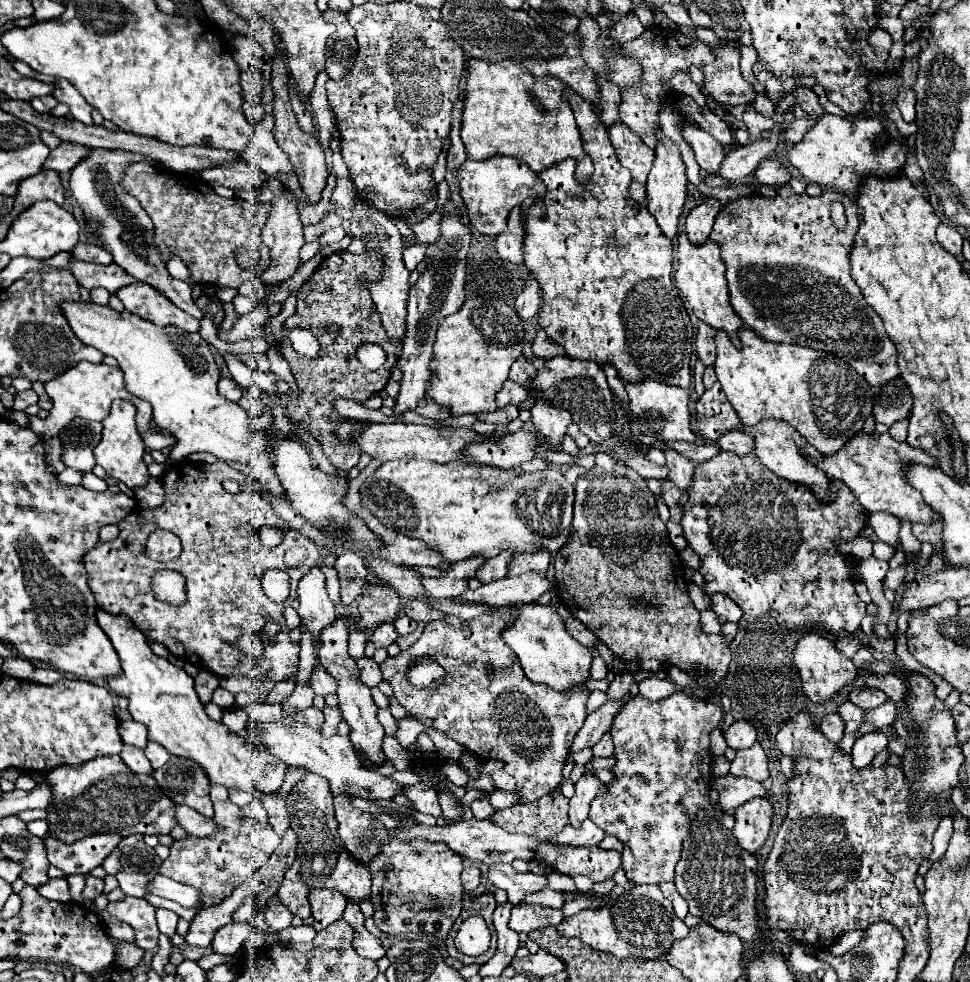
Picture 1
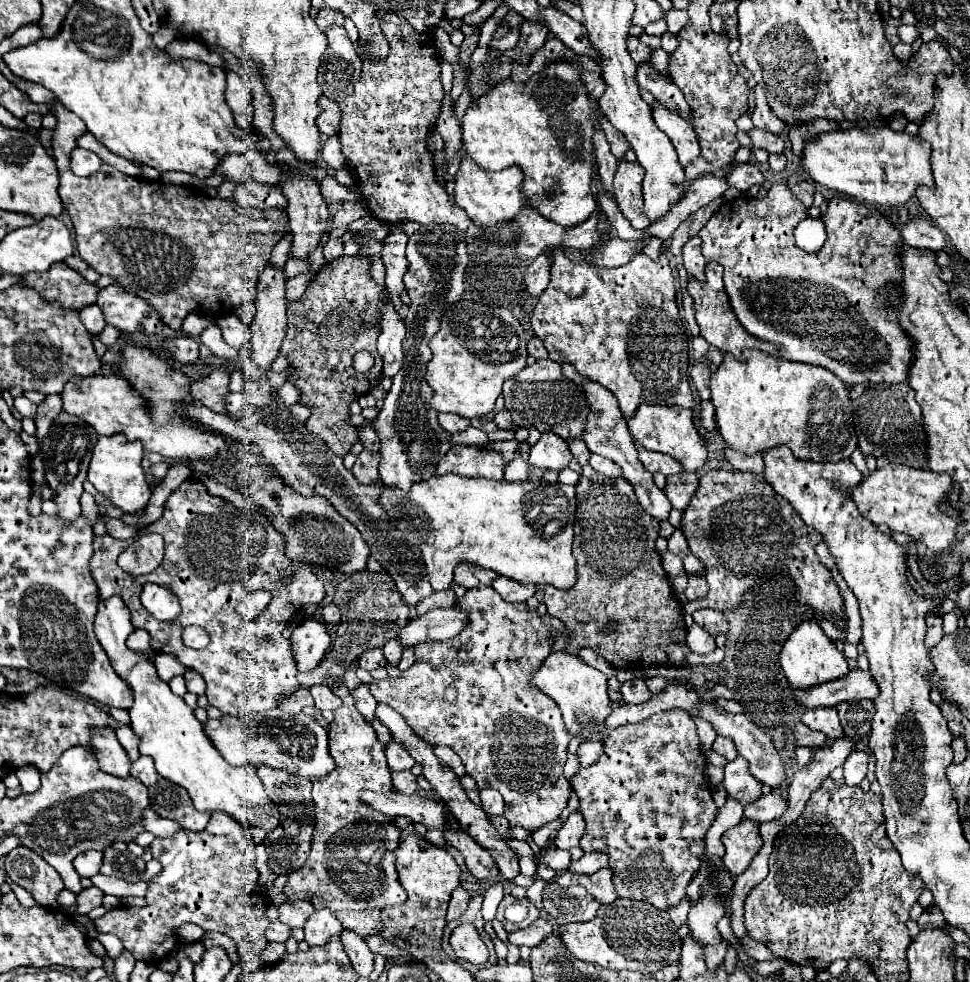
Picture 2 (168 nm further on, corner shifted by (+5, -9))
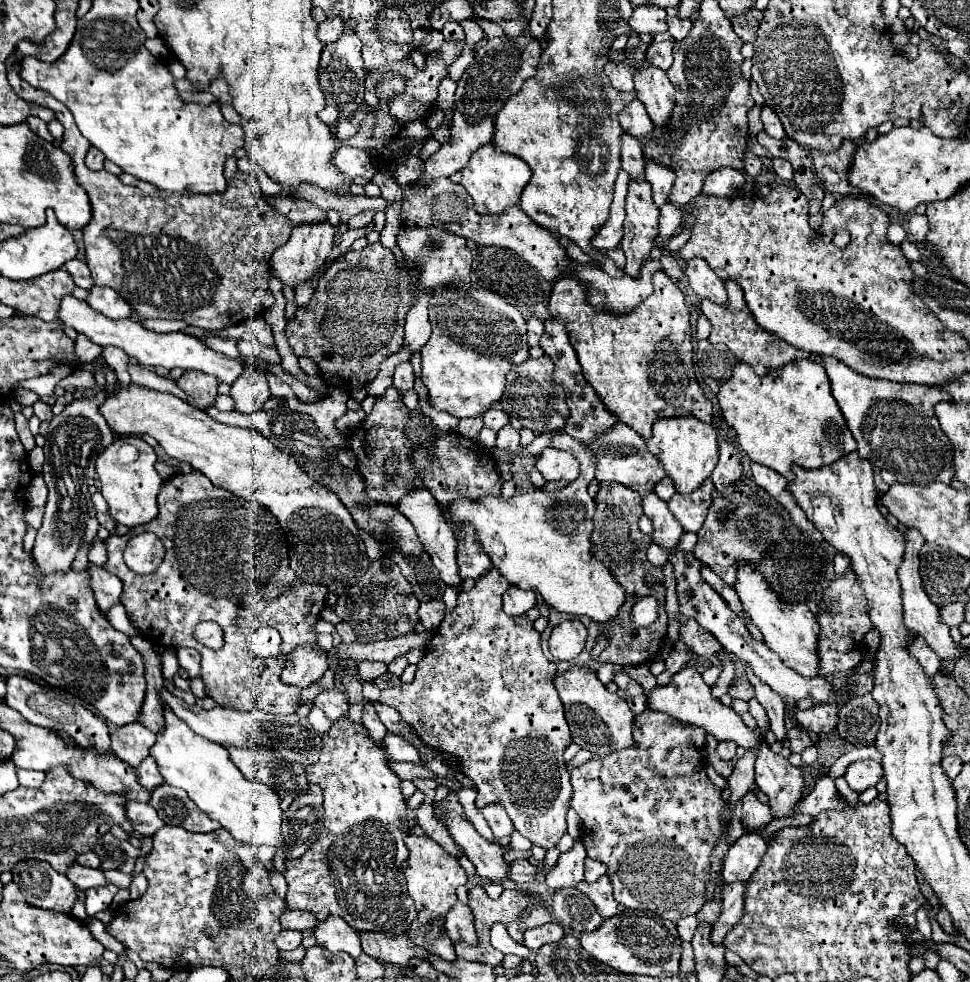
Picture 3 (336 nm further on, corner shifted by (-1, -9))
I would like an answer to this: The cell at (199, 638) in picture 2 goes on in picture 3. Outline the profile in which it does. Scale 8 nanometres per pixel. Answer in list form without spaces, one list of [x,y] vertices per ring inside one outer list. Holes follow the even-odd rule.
[[[178,649],[176,655],[178,655],[180,667],[186,669],[190,679],[200,677],[200,653],[196,649]]]

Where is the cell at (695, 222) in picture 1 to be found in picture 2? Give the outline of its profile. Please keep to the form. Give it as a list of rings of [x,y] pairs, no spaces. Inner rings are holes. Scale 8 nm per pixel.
[[[692,237],[686,245],[684,245],[684,267],[688,271],[690,277],[694,277],[696,281],[704,283],[704,267],[706,267],[706,259],[700,253],[700,237]]]

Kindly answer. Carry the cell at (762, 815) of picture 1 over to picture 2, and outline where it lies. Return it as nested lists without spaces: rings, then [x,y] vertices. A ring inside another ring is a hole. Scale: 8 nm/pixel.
[[[740,821],[740,825],[728,829],[724,833],[722,843],[726,847],[724,865],[730,871],[730,875],[740,875],[750,865],[756,851],[762,847],[762,837],[758,833],[758,823],[754,821]]]

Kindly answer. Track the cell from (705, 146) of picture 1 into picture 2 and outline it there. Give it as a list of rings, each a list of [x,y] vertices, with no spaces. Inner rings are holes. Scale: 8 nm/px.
[[[654,101],[652,117],[654,117],[658,129],[662,133],[666,133],[668,139],[672,141],[682,167],[686,167],[694,157],[700,155],[700,145],[698,145],[694,129],[676,111],[666,109],[660,101]]]

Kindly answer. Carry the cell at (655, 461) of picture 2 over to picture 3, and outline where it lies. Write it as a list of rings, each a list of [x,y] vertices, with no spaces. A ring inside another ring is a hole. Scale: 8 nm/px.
[[[624,423],[614,425],[614,429],[610,429],[610,433],[598,437],[598,441],[594,441],[594,445],[586,443],[586,447],[594,449],[594,453],[598,453],[596,479],[600,483],[616,481],[616,483],[622,483],[622,485],[638,491],[640,495],[646,495],[666,475],[660,459],[646,449],[646,441],[642,439],[642,435]]]

